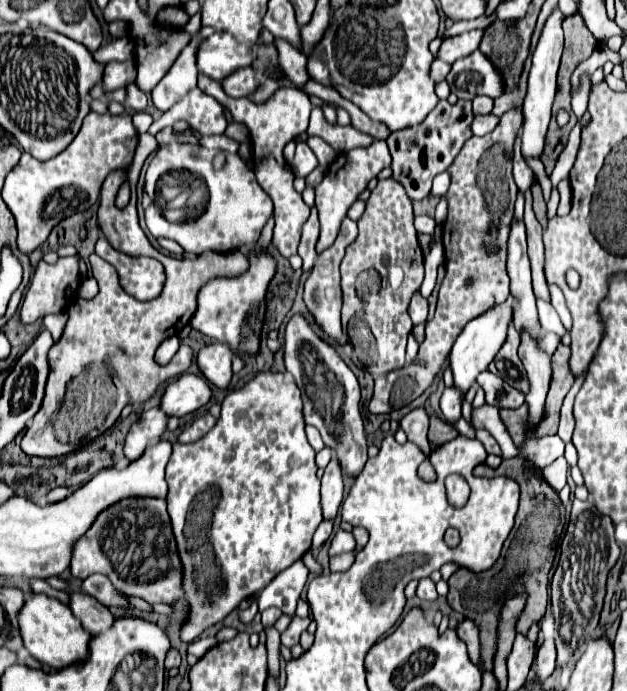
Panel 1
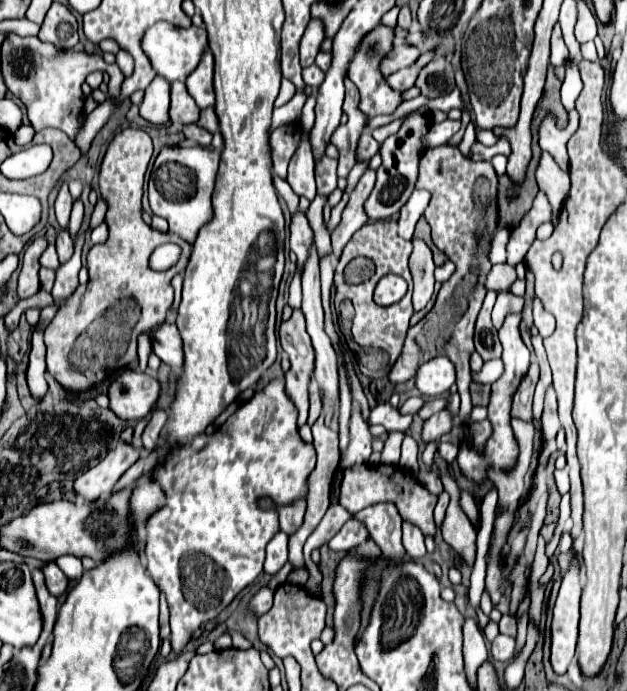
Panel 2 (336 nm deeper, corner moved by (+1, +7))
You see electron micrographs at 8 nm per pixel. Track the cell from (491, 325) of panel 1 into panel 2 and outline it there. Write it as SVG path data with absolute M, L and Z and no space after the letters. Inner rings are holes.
M434 357L418 367L414 381L422 395L442 395L456 381L454 365L446 357Z

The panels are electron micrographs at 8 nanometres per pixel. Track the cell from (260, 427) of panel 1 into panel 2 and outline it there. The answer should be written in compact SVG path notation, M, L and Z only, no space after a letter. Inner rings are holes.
M270 381L266 387L256 389L254 397L242 403L216 433L198 437L196 445L180 449L180 453L164 465L160 481L164 481L168 505L146 521L144 531L148 573L168 599L172 629L170 641L174 653L180 653L200 625L212 621L248 583L262 573L264 547L272 539L272 533L280 531L280 525L278 513L264 511L258 505L258 499L270 497L274 505L286 505L304 497L304 485L312 465L316 465L316 451L298 435L296 409L284 393L284 381Z

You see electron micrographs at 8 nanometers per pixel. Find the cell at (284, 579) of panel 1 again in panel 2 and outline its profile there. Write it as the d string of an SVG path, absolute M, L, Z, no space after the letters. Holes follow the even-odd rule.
M278 531L270 543L266 545L266 561L264 561L264 571L274 575L282 569L282 565L288 561L288 535Z

